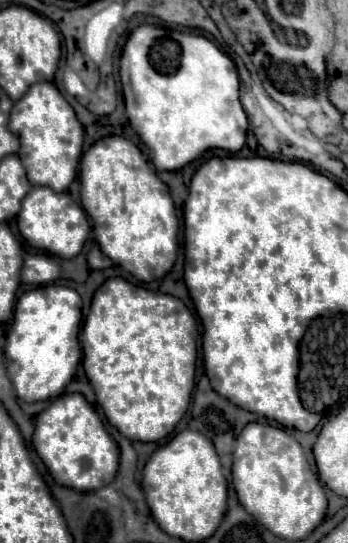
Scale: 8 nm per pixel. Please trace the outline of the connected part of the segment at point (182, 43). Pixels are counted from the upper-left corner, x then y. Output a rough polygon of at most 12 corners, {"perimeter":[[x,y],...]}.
{"perimeter":[[143,24],[121,54],[131,128],[159,172],[239,152],[233,60]]}

